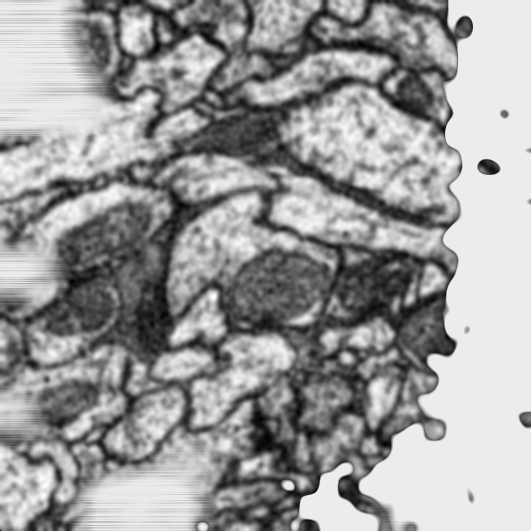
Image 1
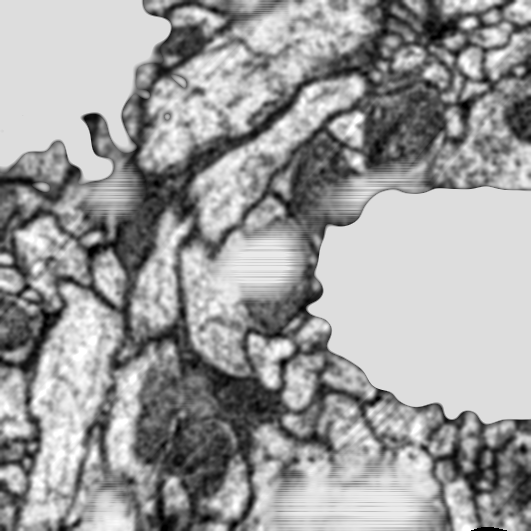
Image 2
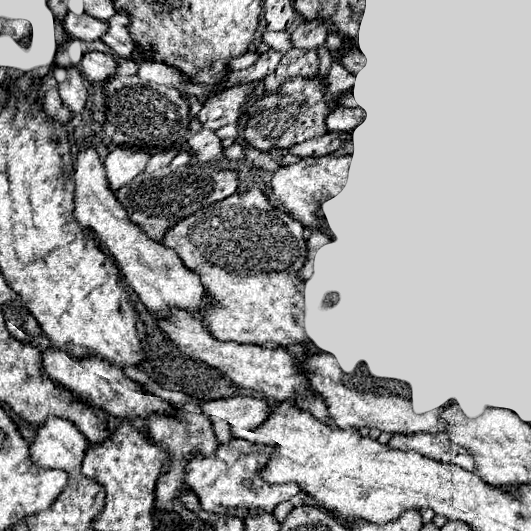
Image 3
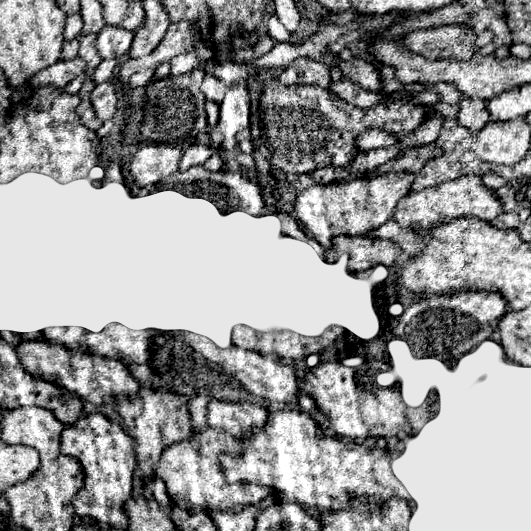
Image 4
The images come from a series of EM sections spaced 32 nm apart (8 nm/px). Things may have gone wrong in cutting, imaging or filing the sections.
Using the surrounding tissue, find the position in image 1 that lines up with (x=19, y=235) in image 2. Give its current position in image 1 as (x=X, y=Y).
(x=197, y=38)

